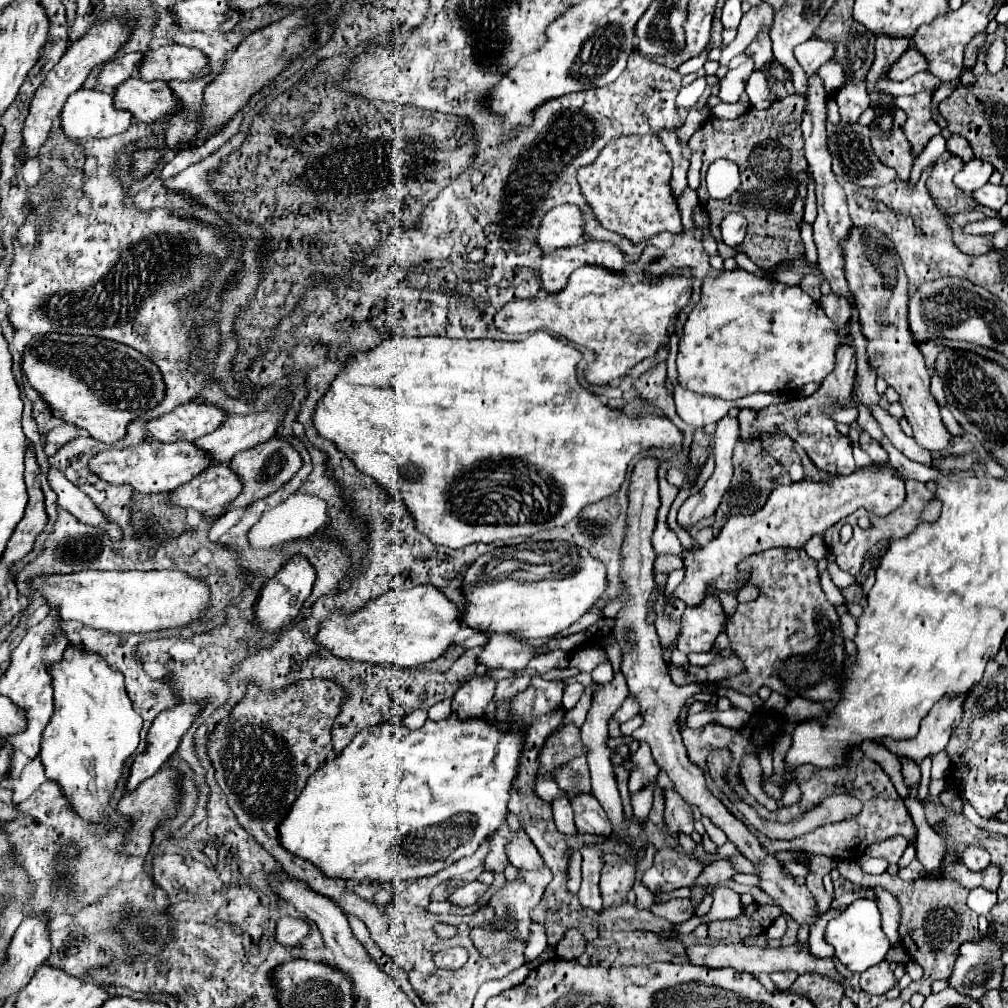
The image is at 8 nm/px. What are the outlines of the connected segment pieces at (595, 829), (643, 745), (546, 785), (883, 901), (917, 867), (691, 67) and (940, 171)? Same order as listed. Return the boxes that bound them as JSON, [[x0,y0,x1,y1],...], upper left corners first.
[[571,794,612,836],[628,742,659,793],[534,780,566,802],[872,886,900,944],[898,860,926,880],[678,50,708,76],[926,156,974,214]]

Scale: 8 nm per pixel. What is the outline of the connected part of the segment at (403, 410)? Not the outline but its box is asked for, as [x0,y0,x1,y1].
[314,332,682,550]

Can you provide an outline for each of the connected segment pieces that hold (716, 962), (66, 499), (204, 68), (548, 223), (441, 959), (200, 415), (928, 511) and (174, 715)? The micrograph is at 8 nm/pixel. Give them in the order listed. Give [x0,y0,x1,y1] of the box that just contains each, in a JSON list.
[[686,944,844,982],[48,466,118,536],[138,44,208,80],[536,206,586,252],[434,948,468,970],[144,402,226,442],[920,496,940,522],[126,704,200,792]]

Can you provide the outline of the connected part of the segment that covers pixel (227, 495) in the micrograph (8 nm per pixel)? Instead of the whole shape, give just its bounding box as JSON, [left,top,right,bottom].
[168,466,242,518]

